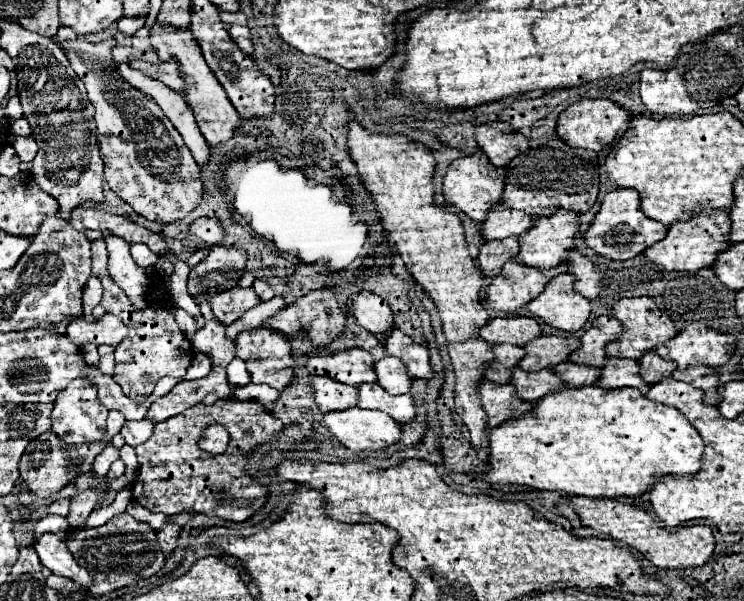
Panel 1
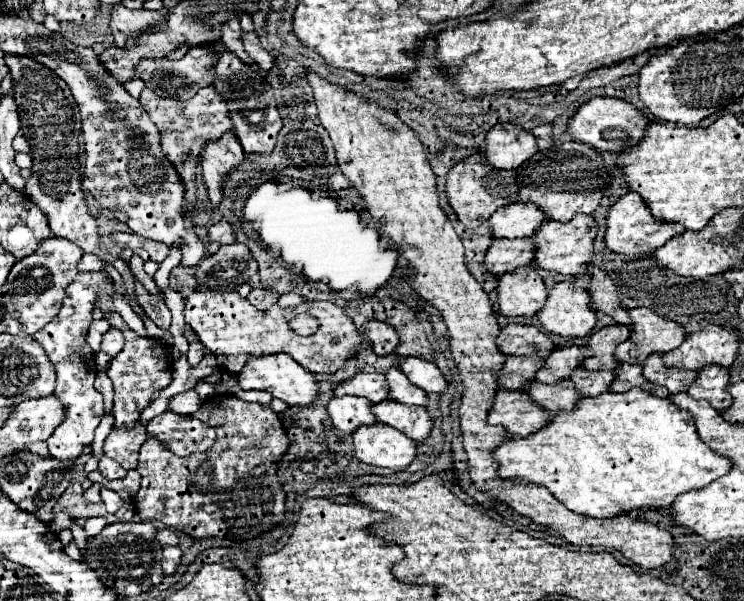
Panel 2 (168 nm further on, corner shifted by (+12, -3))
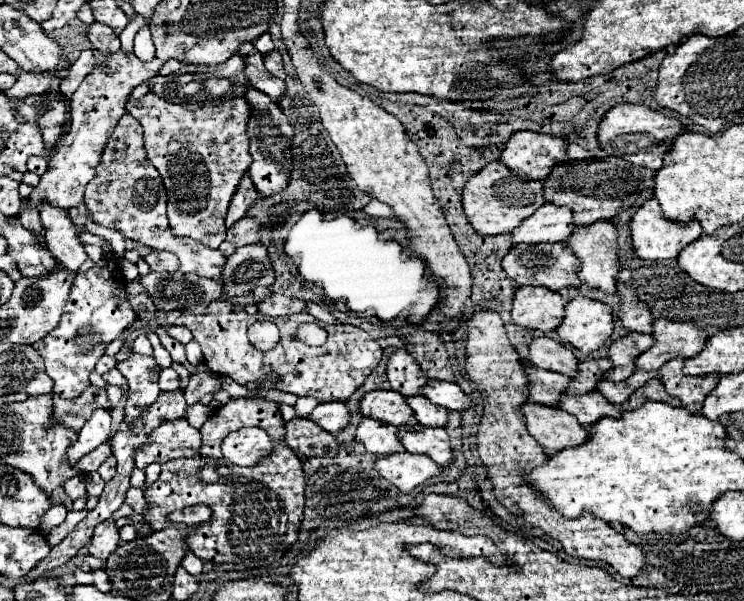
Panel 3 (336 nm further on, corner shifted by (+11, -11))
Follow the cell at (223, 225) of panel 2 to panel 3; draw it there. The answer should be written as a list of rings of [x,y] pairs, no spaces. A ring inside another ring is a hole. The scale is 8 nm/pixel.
[[[245,217],[227,231],[227,241],[237,245],[237,247],[257,243],[259,241],[259,229],[261,229],[261,223],[257,219]]]

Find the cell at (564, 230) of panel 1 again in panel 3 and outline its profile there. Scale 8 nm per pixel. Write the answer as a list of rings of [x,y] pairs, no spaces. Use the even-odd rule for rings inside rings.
[[[611,221],[593,223],[589,227],[575,227],[569,241],[565,241],[573,249],[573,253],[581,259],[581,271],[579,279],[595,289],[601,289],[605,293],[617,291],[617,273],[619,273],[619,247],[617,247],[617,229]]]

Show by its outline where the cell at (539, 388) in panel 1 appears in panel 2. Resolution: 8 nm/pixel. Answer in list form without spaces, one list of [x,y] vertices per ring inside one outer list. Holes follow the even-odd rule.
[[[562,379],[560,383],[552,383],[552,385],[532,381],[528,383],[528,387],[524,387],[524,391],[536,405],[544,407],[550,415],[556,415],[562,409],[566,411],[572,409],[574,403],[580,399],[570,379]]]

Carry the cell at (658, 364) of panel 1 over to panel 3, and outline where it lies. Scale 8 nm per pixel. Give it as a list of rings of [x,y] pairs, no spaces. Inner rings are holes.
[[[681,357],[671,359],[665,363],[661,371],[661,379],[665,385],[665,391],[677,399],[681,399],[683,407],[691,413],[699,413],[703,407],[705,397],[713,387],[717,387],[719,375],[701,375],[701,377],[689,377],[683,373],[683,361]]]

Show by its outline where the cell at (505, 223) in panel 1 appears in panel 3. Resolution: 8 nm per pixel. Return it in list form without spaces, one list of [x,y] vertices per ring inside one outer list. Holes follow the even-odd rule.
[[[545,203],[513,231],[513,245],[565,241],[573,233],[573,227],[573,211],[569,211],[569,207]]]

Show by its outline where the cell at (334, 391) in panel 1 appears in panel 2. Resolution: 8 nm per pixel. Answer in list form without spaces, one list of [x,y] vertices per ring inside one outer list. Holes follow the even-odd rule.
[[[334,395],[328,405],[326,405],[326,411],[330,415],[330,421],[336,429],[340,431],[346,431],[346,433],[352,433],[356,427],[360,425],[370,425],[370,423],[376,423],[376,417],[370,413],[370,401],[364,399],[364,397],[350,397],[350,395],[344,395],[344,397],[338,397]]]

